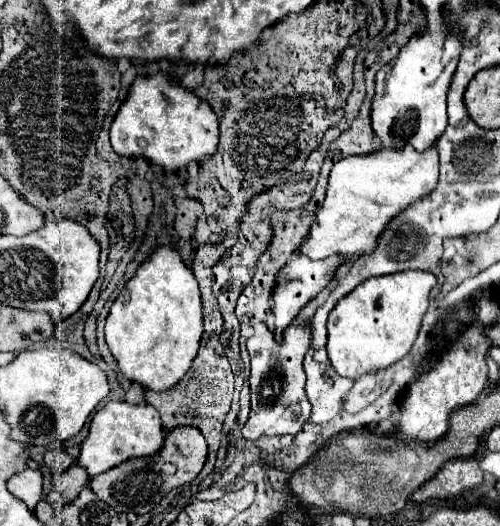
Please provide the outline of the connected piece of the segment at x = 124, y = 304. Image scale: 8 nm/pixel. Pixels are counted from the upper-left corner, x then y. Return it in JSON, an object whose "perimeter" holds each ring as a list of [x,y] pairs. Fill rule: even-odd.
{"perimeter":[[[156,246],[154,252],[136,268],[136,274],[126,282],[120,296],[114,300],[104,330],[106,344],[122,374],[132,382],[142,384],[142,388],[156,392],[168,390],[188,372],[202,336],[202,300],[198,282],[176,248]]]}

